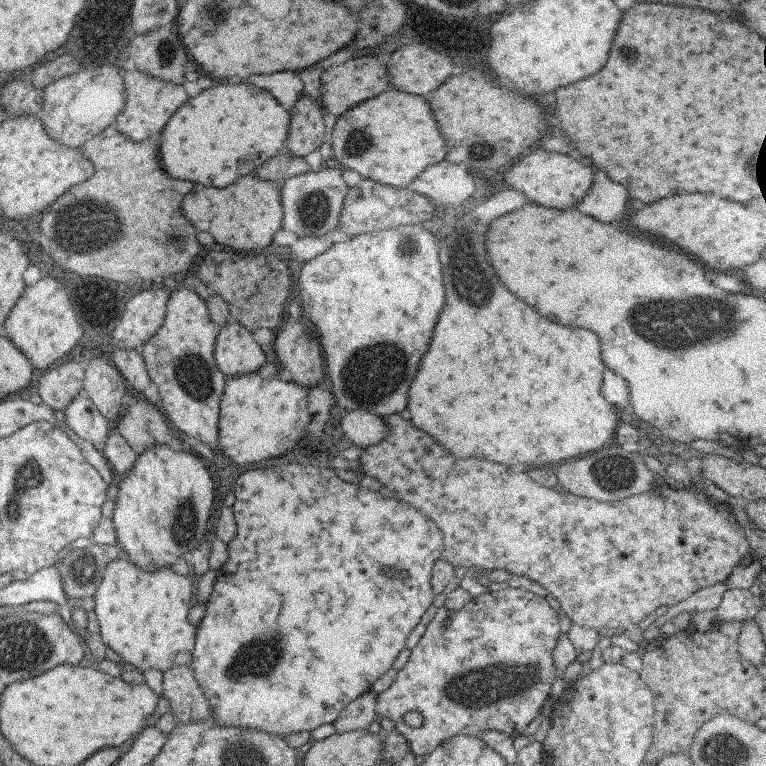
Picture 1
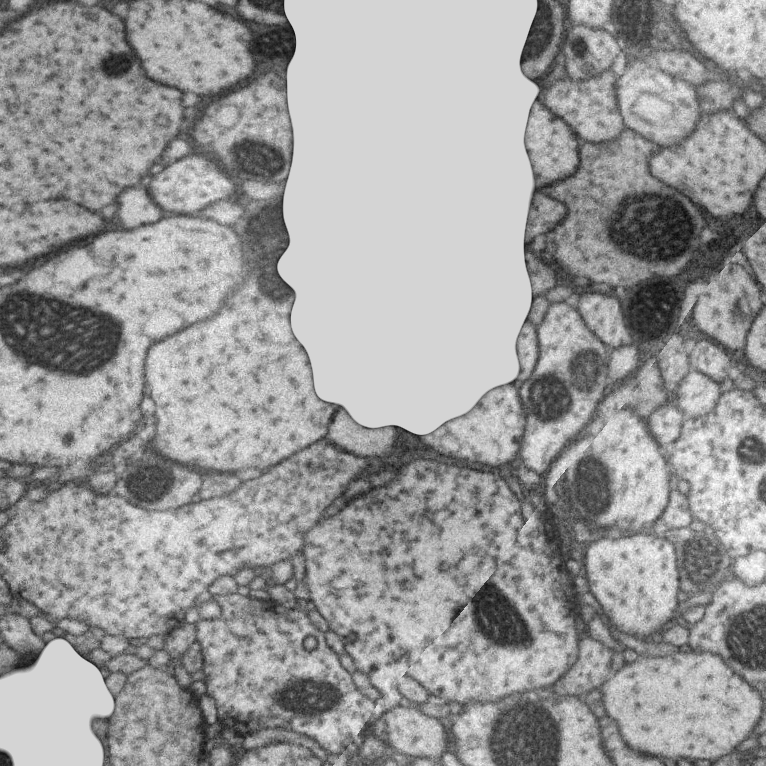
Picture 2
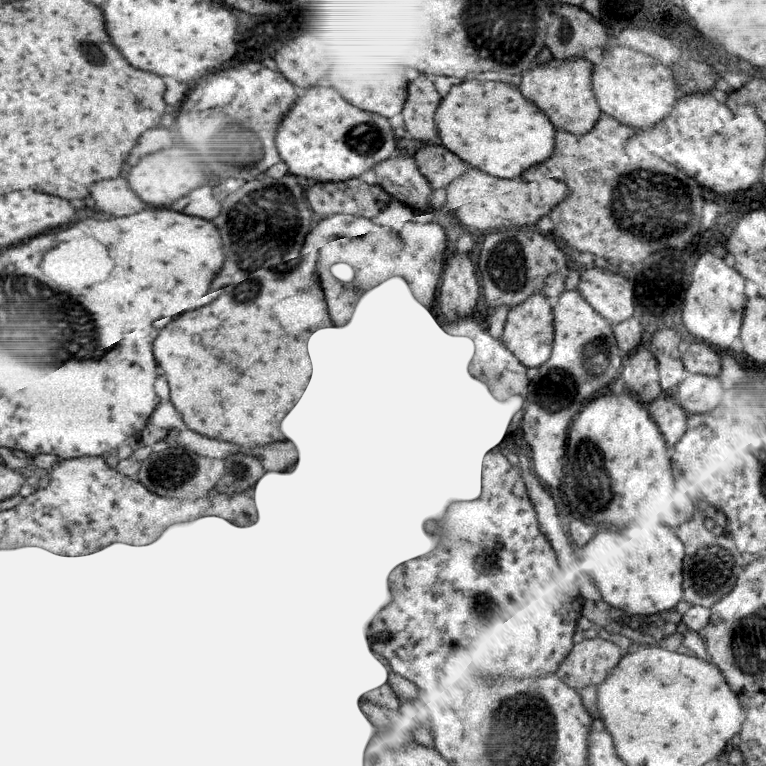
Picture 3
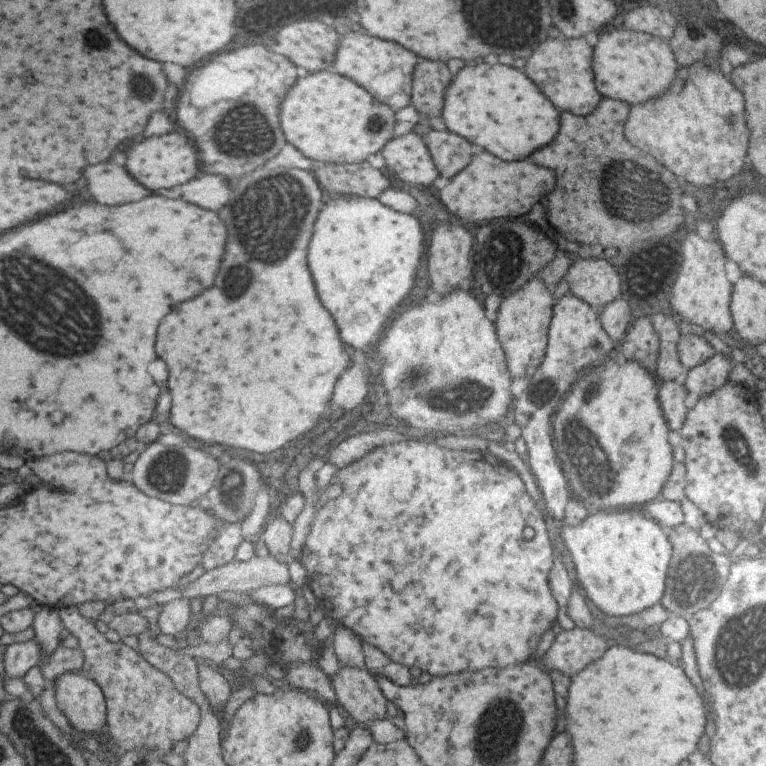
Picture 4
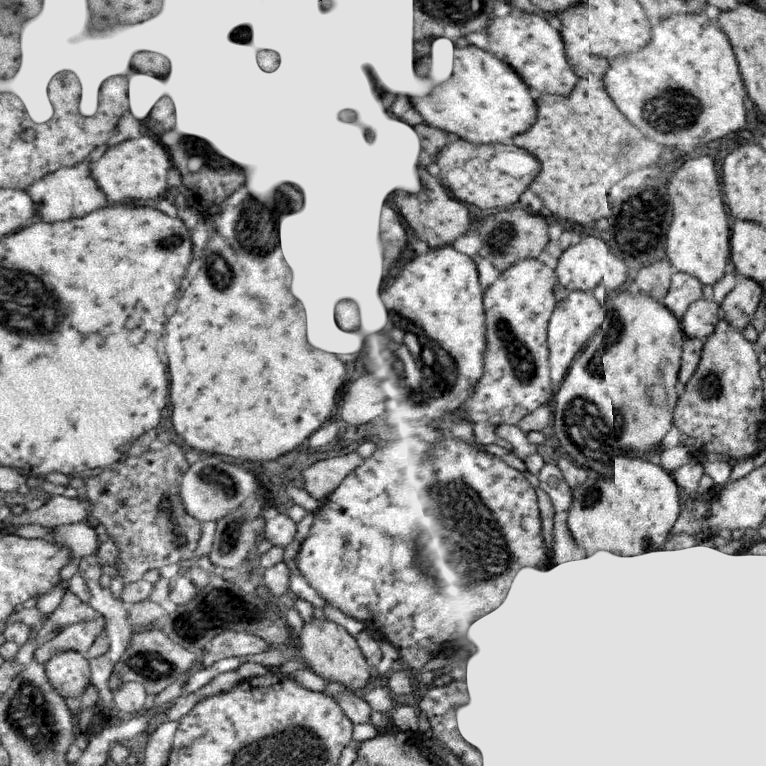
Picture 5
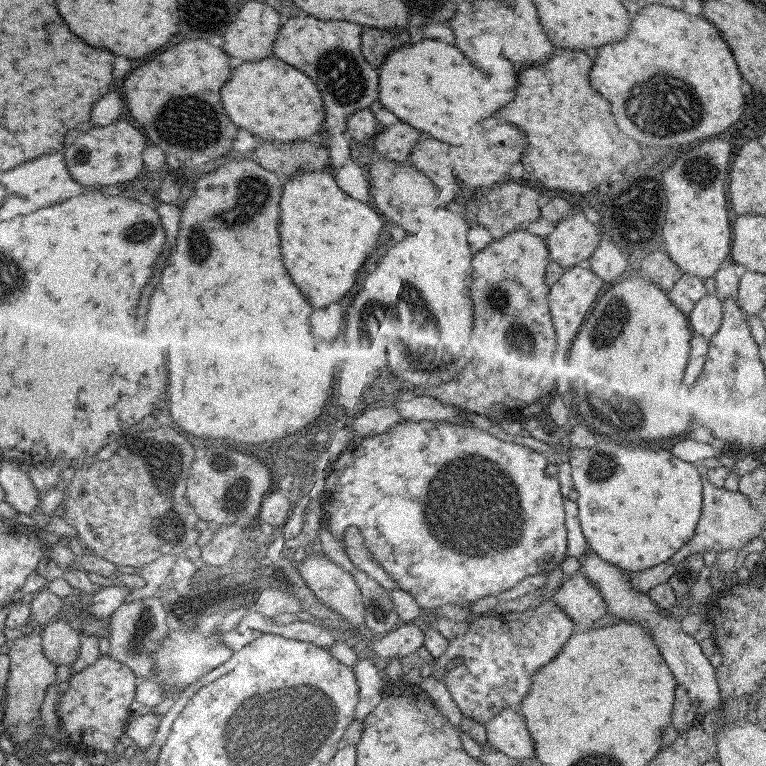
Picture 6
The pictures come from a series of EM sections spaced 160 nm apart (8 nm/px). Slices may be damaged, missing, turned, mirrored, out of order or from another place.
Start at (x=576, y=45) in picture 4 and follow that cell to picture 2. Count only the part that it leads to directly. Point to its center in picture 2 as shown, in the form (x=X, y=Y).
(x=589, y=108)

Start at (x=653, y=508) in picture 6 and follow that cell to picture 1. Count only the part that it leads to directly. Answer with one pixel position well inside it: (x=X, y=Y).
(x=144, y=616)

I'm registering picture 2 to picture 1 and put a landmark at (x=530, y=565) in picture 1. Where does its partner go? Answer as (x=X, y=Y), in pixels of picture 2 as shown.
(x=225, y=577)

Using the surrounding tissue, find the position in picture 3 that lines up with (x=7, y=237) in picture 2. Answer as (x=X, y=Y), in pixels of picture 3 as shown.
(x=2, y=233)

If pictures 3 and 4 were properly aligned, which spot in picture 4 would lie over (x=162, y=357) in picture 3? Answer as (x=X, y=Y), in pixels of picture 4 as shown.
(x=157, y=357)

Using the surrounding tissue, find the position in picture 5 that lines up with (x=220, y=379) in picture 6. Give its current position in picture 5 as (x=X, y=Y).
(x=220, y=386)

